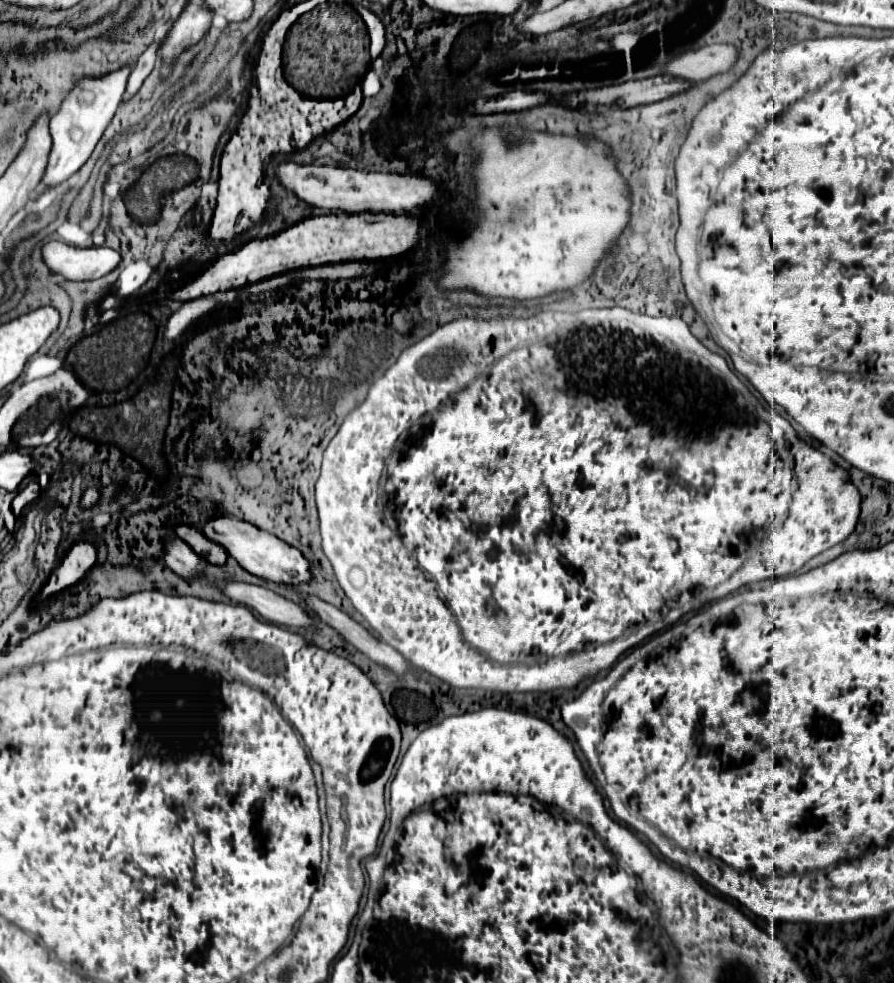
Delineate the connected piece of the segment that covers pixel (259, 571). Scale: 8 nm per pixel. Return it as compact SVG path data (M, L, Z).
M235 517L207 519L201 525L201 533L207 539L211 539L213 543L221 545L225 549L225 553L229 557L233 557L243 569L247 569L249 573L253 573L261 579L285 583L285 585L297 585L301 581L309 581L309 563L305 563L305 557L301 555L301 551L285 545L275 535L269 535L267 531L257 529L255 525L251 525L247 521L241 521Z

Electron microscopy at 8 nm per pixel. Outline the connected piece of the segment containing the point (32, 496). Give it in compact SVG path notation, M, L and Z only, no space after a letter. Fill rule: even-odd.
M29 481L19 493L17 493L17 497L13 499L13 513L15 515L21 515L23 511L25 511L25 507L31 503L31 501L35 501L37 497L41 495L41 487L39 487L39 483L35 483L35 481Z

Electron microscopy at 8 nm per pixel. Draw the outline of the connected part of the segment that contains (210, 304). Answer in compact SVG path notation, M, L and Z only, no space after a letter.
M195 299L195 301L189 301L185 305L181 305L169 319L167 323L167 331L165 331L165 337L169 341L177 341L181 337L181 333L185 333L185 329L189 329L189 325L193 325L193 321L201 319L203 315L207 315L209 311L213 311L217 307L215 301L211 299Z

